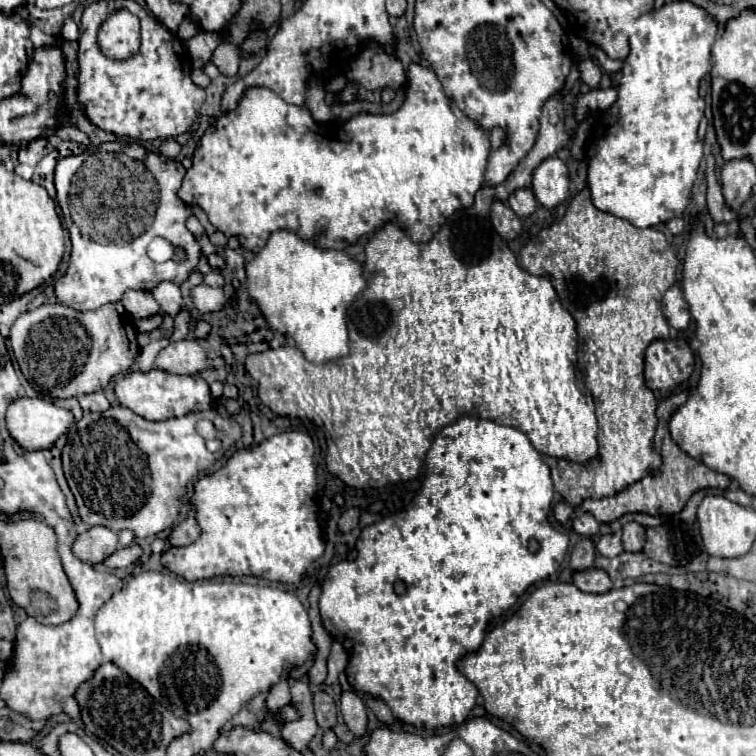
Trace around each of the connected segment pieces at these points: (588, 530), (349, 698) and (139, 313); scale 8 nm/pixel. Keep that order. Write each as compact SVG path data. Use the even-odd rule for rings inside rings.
M581 512L573 520L573 530L581 536L595 536L599 532L599 522L591 514Z
M345 692L341 696L341 714L343 714L349 730L355 734L355 738L361 738L367 732L365 704L355 692Z
M127 290L121 298L121 304L123 308L135 318L135 320L141 320L141 318L149 318L149 316L155 316L159 312L159 304L157 300L153 298L151 292L141 292L141 290Z

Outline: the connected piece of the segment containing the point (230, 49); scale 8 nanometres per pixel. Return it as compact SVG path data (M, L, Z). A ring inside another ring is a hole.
M221 42L211 58L211 62L221 70L223 76L235 76L239 68L239 60L241 58L235 54L235 44L231 42Z

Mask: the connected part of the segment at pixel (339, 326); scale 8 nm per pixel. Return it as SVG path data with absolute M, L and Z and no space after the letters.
M277 230L265 248L247 264L245 290L259 306L271 330L295 340L295 346L311 362L323 364L347 356L350 351L345 312L363 292L363 268L345 252L321 250L297 234Z

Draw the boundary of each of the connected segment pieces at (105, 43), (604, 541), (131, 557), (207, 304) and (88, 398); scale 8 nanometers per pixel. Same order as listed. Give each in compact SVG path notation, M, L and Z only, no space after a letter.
M113 12L99 28L99 46L109 58L129 58L139 48L139 26L131 12Z
M615 534L601 536L599 542L597 542L597 552L599 552L601 556L613 558L615 554L621 554L621 552L623 552L623 542L621 542L621 538L615 536Z
M133 544L133 546L127 546L127 548L117 550L103 564L109 566L109 568L125 568L125 566L131 566L133 562L137 562L141 558L141 554L143 554L141 546L139 544Z
M199 284L191 290L191 300L193 306L205 314L205 312L217 312L225 306L225 296L221 288L211 288L207 284Z
M97 390L95 394L81 394L79 404L85 412L97 412L97 410L107 410L109 408L109 402L107 402L103 390Z

